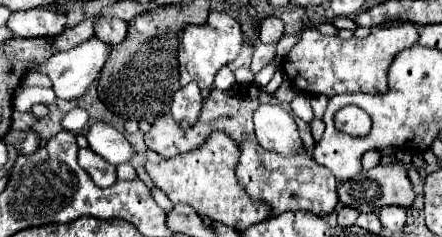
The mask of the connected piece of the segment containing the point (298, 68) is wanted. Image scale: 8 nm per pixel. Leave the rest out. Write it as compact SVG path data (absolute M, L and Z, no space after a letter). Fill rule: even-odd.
M397 24L391 28L373 30L367 38L349 38L343 40L339 36L323 36L317 30L303 30L301 40L297 46L285 56L285 74L293 82L295 88L307 94L353 94L353 92L367 92L367 94L381 94L387 90L387 72L393 58L415 46L419 40L419 32L415 24Z

